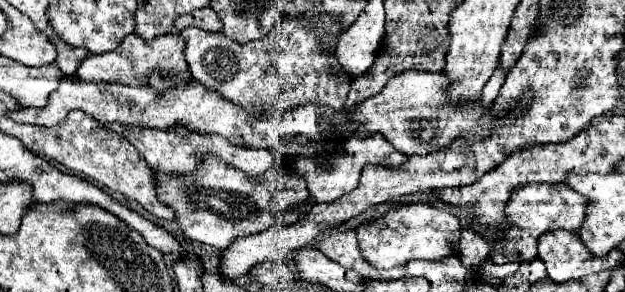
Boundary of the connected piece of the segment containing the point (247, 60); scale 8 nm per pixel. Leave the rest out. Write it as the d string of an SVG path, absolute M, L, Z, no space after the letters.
M285 17L275 29L257 41L239 45L223 33L209 33L197 27L181 31L185 39L185 59L191 67L191 75L207 89L217 91L223 99L241 105L253 113L253 103L263 105L263 113L287 111L313 103L319 107L319 121L324 131L333 115L345 105L351 81L335 55L325 55L319 41L323 25L301 21L297 17Z

